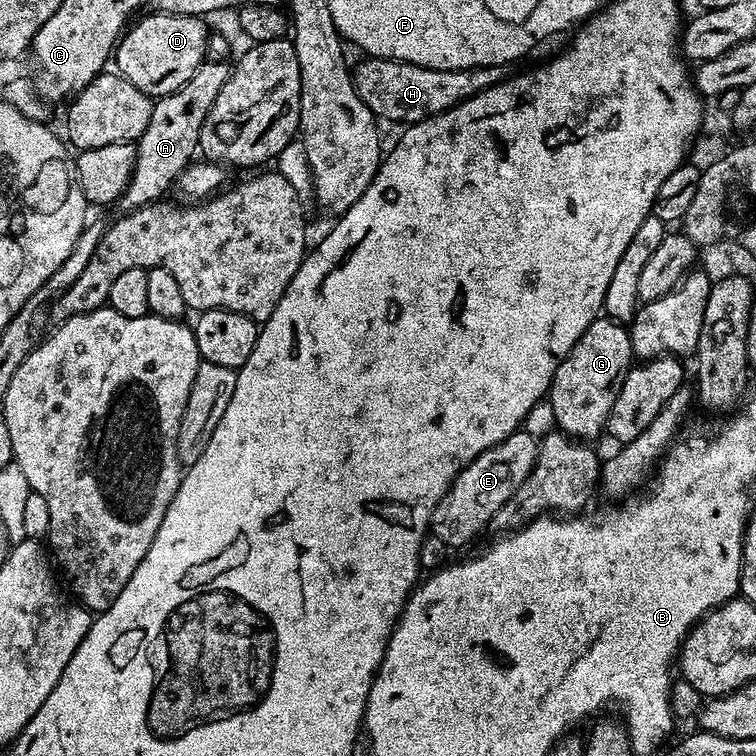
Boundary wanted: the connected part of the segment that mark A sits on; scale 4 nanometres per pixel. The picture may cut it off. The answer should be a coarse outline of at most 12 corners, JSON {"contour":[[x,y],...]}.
{"contour":[[204,62],[153,103],[118,201],[159,201],[200,147],[202,122],[229,75]]}

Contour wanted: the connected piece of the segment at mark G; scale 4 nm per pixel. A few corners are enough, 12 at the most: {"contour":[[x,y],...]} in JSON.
{"contour":[[598,318],[558,366],[547,401],[581,442],[607,429],[634,367],[628,328]]}

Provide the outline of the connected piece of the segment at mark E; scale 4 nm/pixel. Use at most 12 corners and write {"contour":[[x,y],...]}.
{"contour":[[517,430],[457,474],[432,515],[449,550],[526,482],[537,437]]}

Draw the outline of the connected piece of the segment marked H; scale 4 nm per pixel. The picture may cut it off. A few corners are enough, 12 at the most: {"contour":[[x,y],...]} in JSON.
{"contour":[[364,58],[358,98],[400,126],[500,84],[499,64],[434,70]]}

